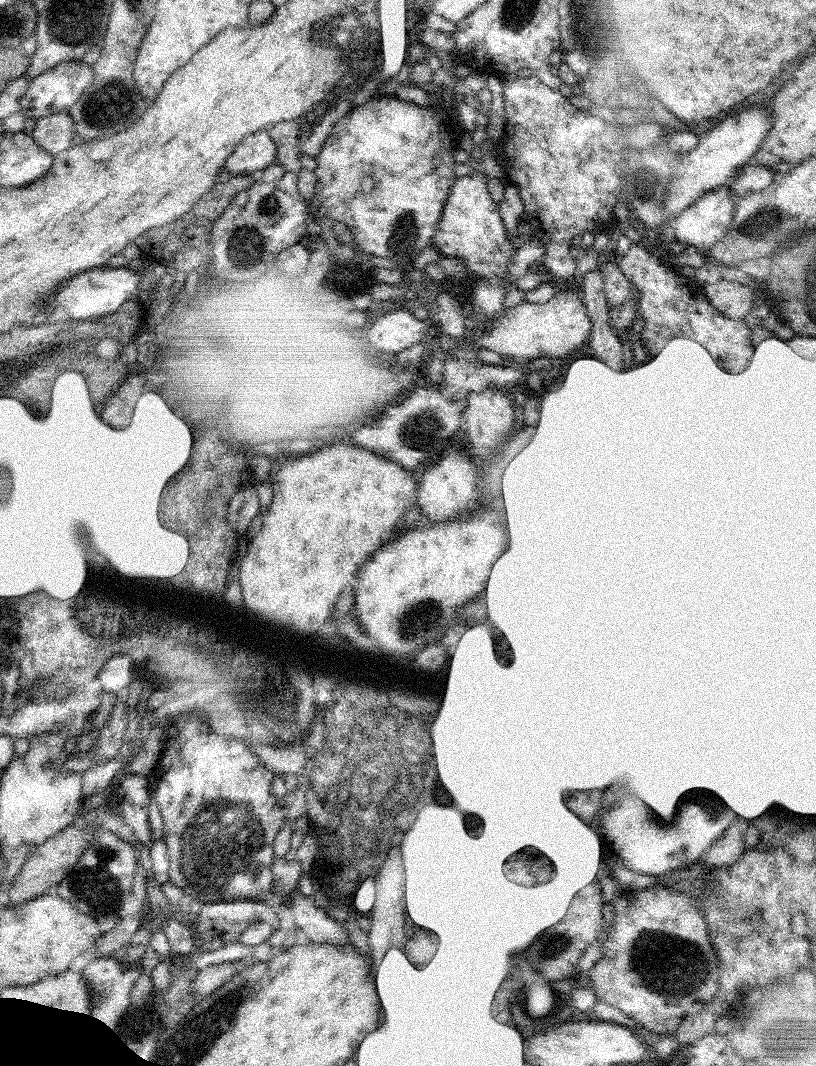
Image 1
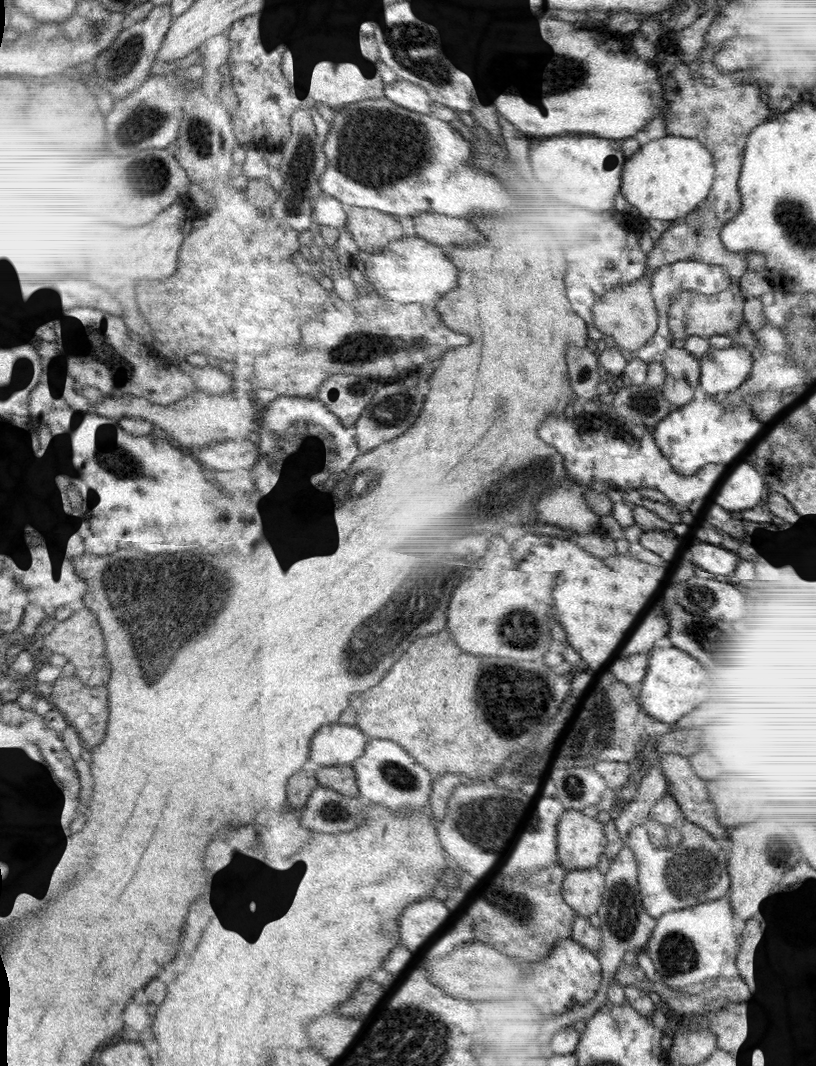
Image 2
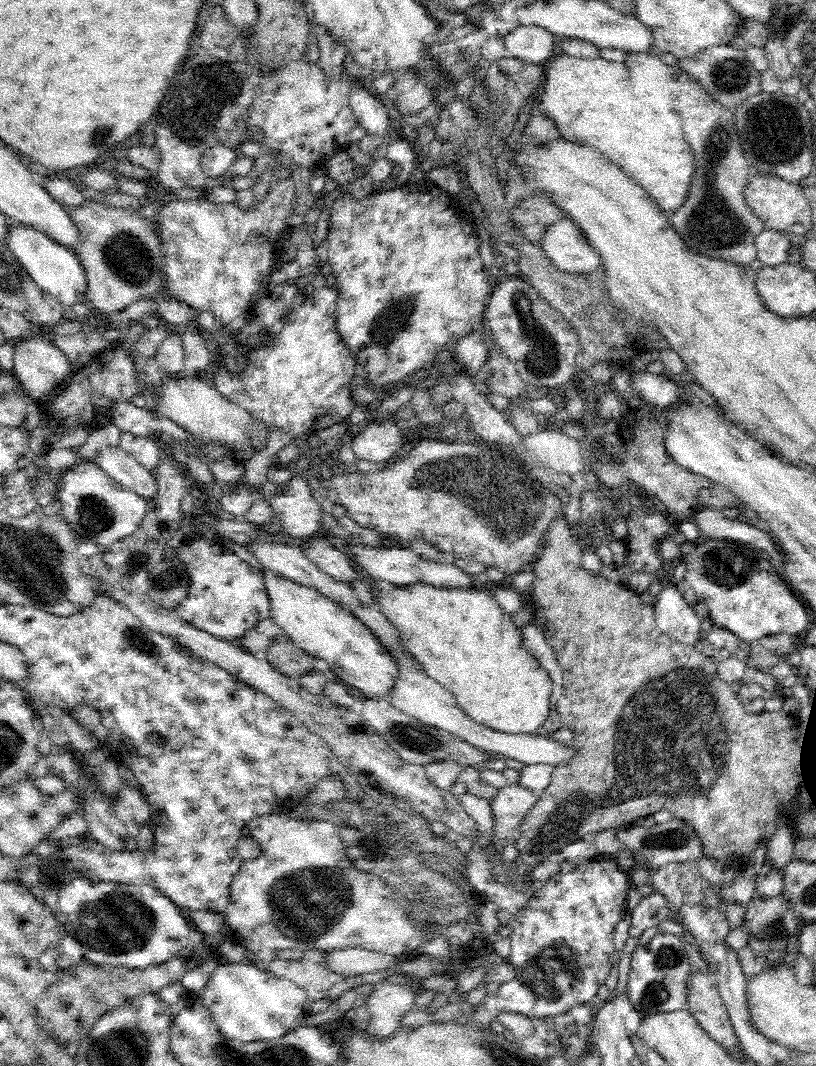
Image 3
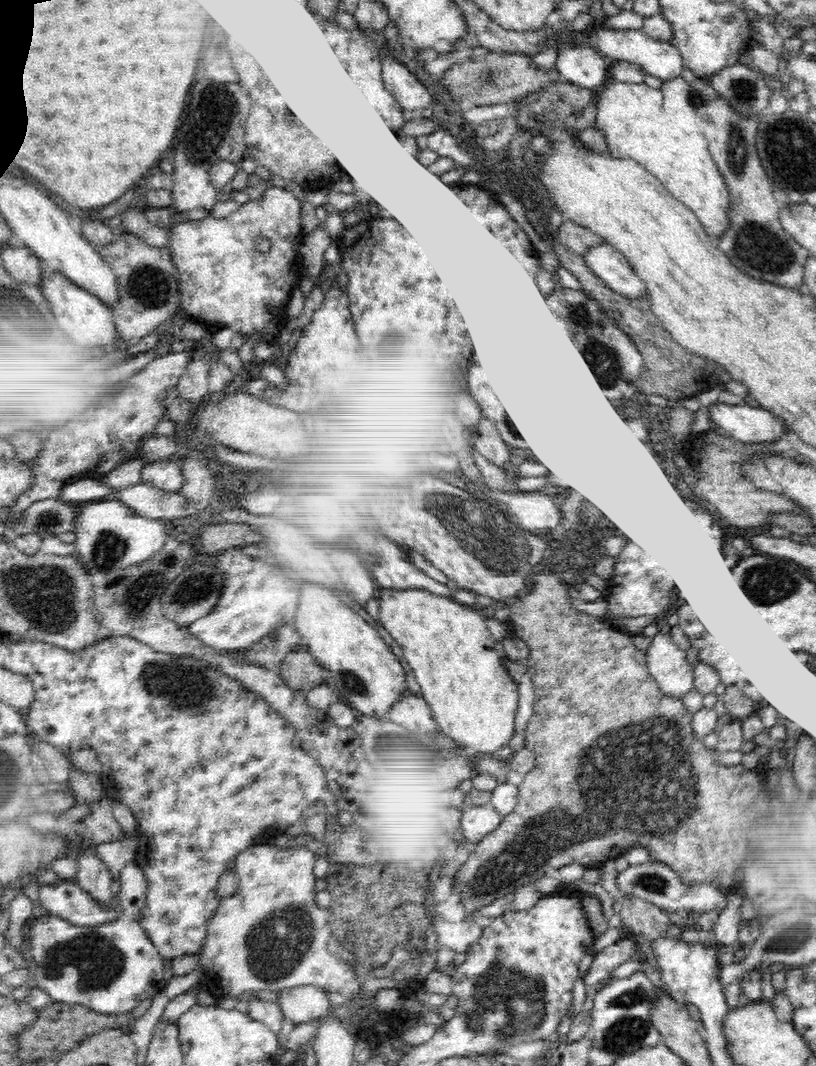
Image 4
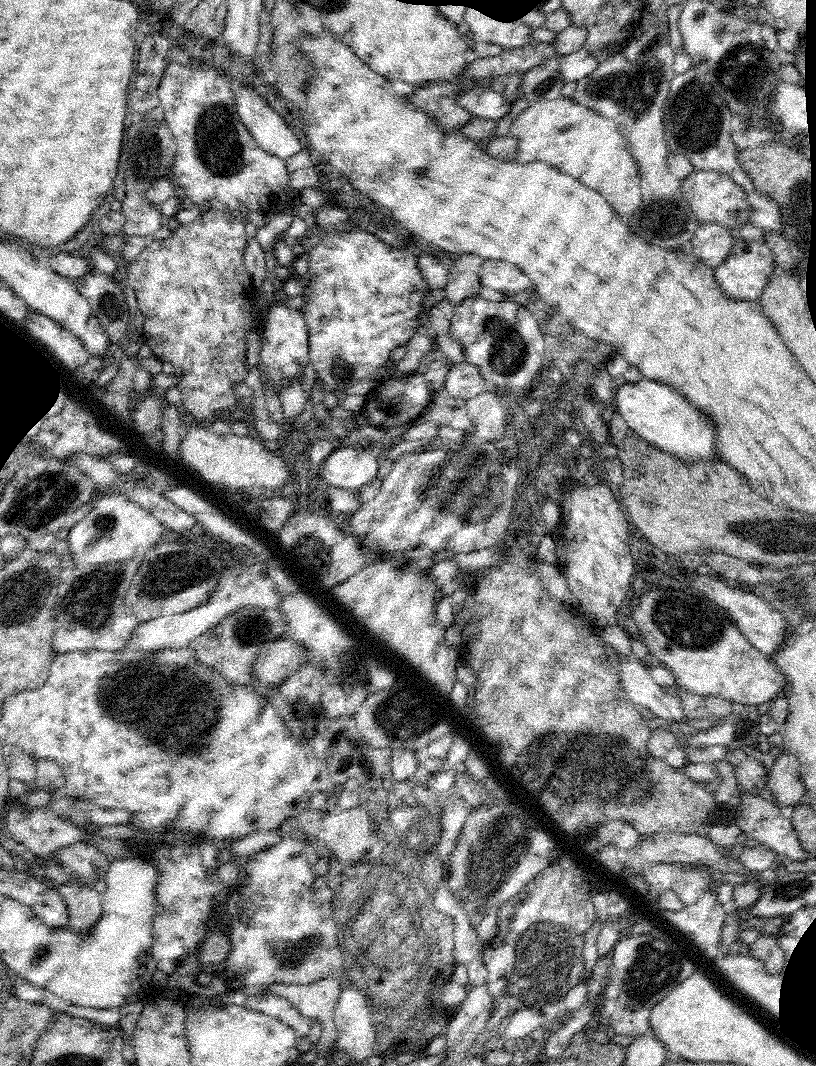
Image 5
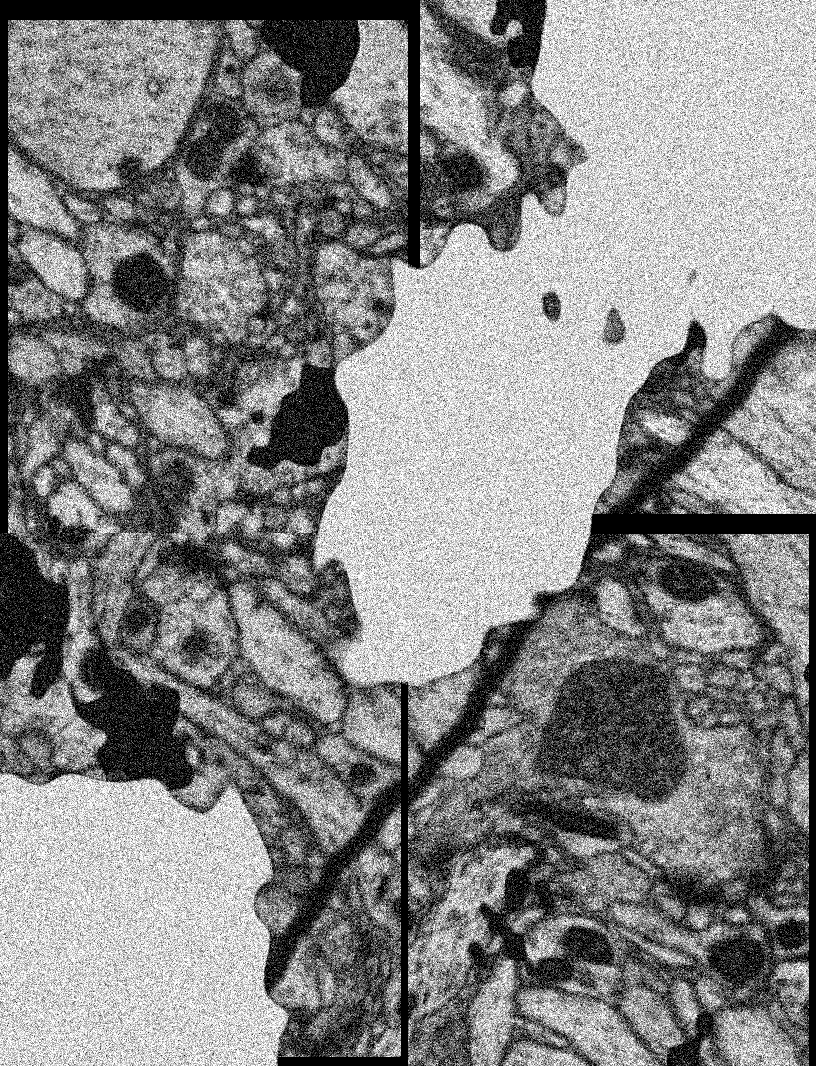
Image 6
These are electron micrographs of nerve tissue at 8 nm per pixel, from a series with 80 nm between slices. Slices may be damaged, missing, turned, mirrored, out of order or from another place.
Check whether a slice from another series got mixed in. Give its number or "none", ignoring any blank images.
2

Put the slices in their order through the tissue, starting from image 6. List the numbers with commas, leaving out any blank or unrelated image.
6, 3, 4, 1, 5

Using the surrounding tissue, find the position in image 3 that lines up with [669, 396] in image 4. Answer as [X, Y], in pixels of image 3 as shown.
[608, 371]

